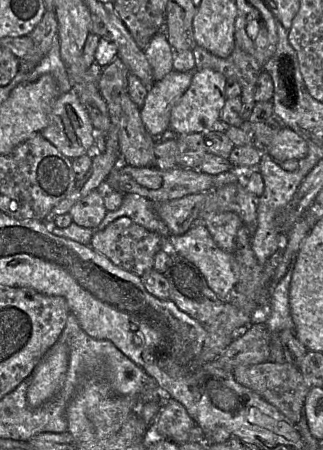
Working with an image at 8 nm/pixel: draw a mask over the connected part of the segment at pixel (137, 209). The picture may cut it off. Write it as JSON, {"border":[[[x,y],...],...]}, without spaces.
{"border":[[[135,193],[124,195],[121,206],[114,211],[107,211],[103,220],[94,230],[102,230],[119,217],[128,217],[134,223],[164,238],[169,237],[169,230],[157,215],[156,204]]]}

